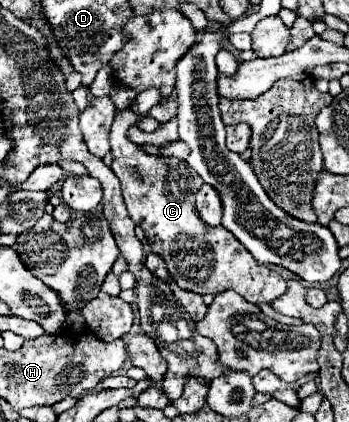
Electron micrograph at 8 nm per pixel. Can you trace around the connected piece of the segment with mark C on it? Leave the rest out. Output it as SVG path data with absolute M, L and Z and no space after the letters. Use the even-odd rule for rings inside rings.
M130 107L116 111L108 135L114 155L110 167L122 183L122 195L132 221L136 225L140 221L146 239L154 241L154 245L150 245L152 251L156 251L166 261L166 267L176 283L182 289L200 295L216 295L226 289L234 289L252 303L272 303L276 297L280 297L286 291L286 281L276 271L256 263L250 251L244 251L244 247L240 247L240 241L236 241L228 229L224 229L222 225L208 227L198 217L194 197L204 183L200 175L196 175L196 171L192 171L186 161L162 161L156 155L148 155L142 145L136 145L128 139L128 129L140 119L144 117L134 113ZM130 167L136 167L142 177L136 179Z

